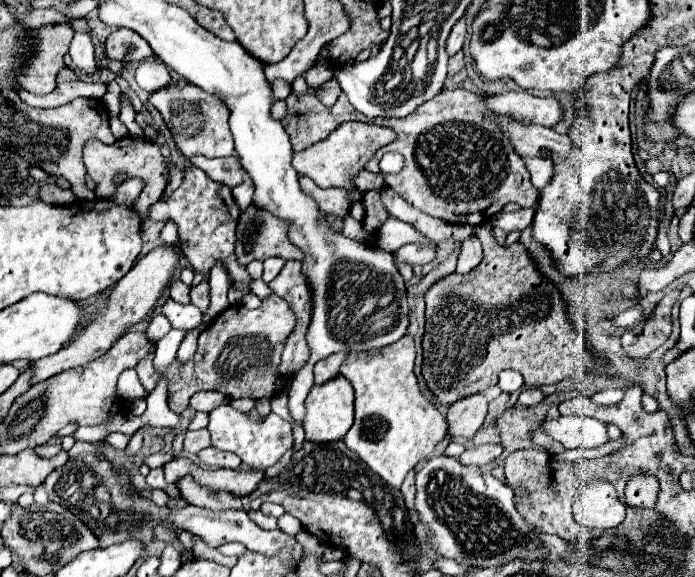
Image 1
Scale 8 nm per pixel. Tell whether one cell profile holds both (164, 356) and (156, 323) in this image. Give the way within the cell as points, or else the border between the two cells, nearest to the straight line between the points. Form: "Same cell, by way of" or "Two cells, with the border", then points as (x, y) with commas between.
Two cells, with the border (156, 343), (161, 338), (163, 338), (163, 336), (165, 336), (165, 334), (167, 334), (167, 332), (170, 329), (172, 329)

